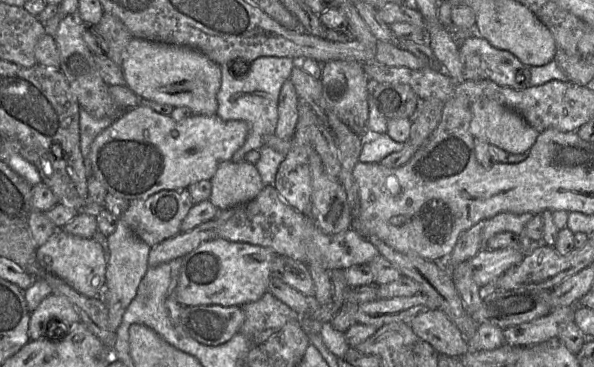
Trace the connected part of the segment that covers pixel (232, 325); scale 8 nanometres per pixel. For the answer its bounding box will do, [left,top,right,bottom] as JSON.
[181,305,244,346]

